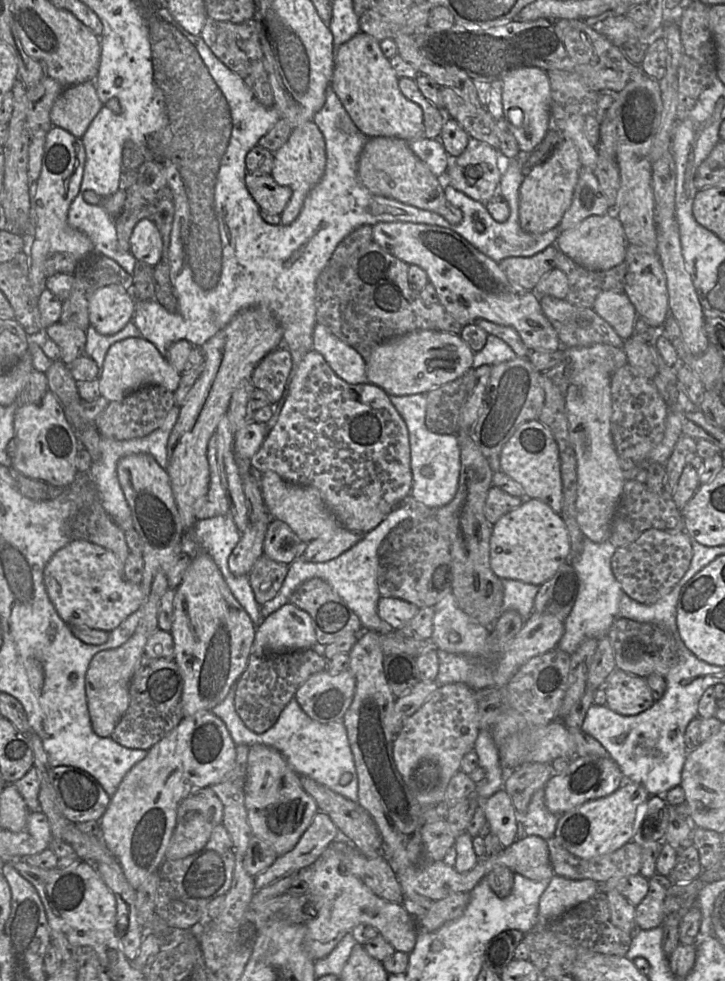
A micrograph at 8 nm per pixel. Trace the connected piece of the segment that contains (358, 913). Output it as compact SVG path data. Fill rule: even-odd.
M343 839L333 841L305 871L308 894L316 909L316 915L305 924L304 948L314 962L325 958L339 941L359 924L375 927L379 935L389 942L396 952L410 953L416 944L418 930L415 919L402 903L388 902L374 894L359 878L340 870Z

